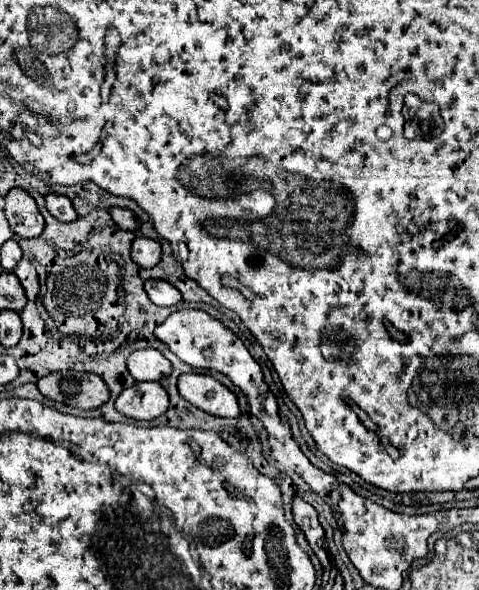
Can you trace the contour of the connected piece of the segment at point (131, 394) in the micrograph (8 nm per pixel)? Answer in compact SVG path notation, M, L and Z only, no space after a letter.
M147 381L147 383L135 383L133 387L125 389L117 401L115 409L131 419L137 421L149 421L159 415L163 415L169 407L169 397L167 391L161 383L157 381Z

